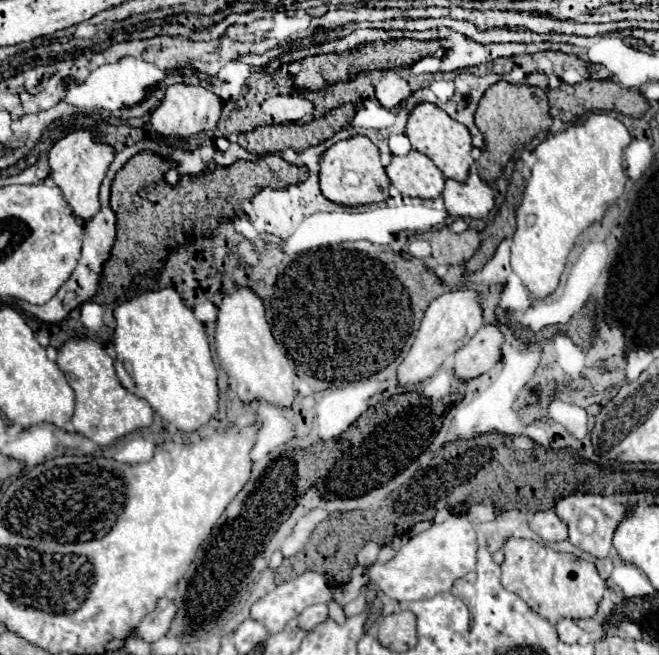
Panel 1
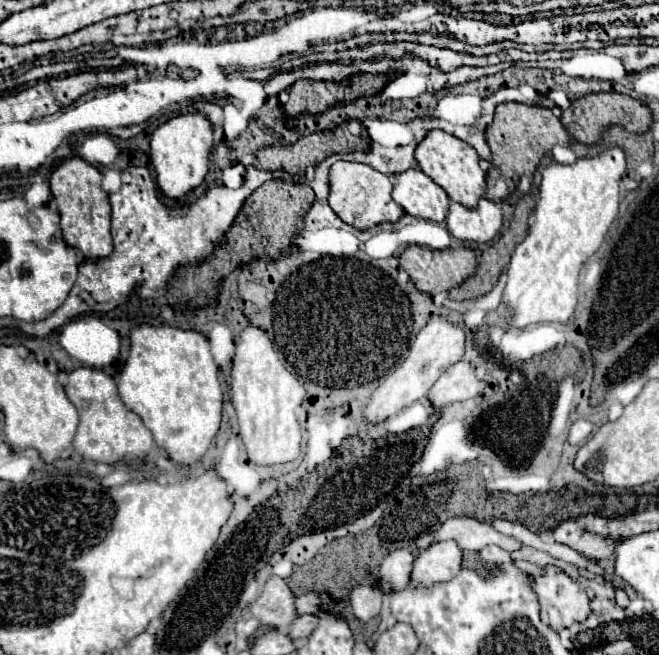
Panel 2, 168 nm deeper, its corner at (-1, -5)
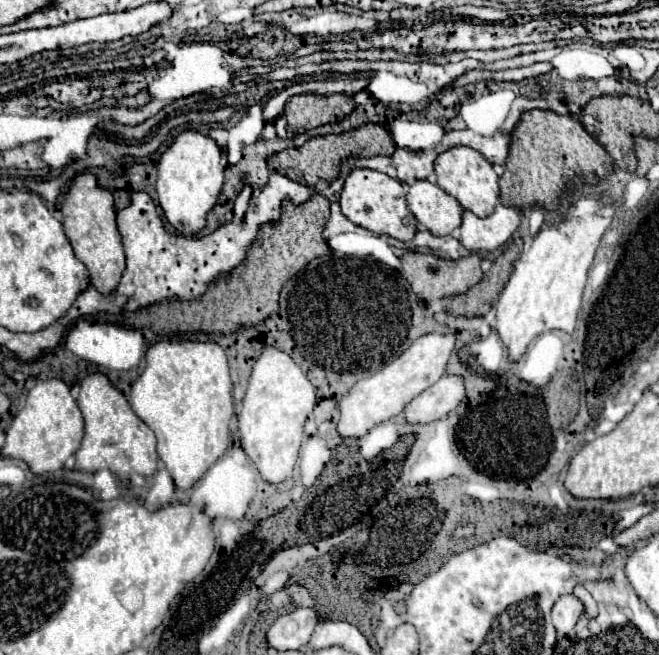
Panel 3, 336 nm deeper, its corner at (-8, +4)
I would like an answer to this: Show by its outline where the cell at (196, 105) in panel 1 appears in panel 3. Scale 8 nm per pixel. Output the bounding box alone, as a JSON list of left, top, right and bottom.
[156,129,224,235]

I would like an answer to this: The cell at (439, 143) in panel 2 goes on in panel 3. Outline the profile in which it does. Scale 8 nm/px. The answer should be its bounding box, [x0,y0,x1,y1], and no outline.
[434,145,500,217]

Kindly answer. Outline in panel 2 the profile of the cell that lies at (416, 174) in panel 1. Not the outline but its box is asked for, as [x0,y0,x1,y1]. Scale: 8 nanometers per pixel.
[393,168,449,222]

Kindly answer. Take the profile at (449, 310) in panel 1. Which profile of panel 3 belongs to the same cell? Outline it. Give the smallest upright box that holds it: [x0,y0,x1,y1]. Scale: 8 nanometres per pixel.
[338,333,456,437]

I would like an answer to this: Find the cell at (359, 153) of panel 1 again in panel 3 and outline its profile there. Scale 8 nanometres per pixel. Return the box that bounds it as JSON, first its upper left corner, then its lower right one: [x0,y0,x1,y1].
[340,167,418,243]

